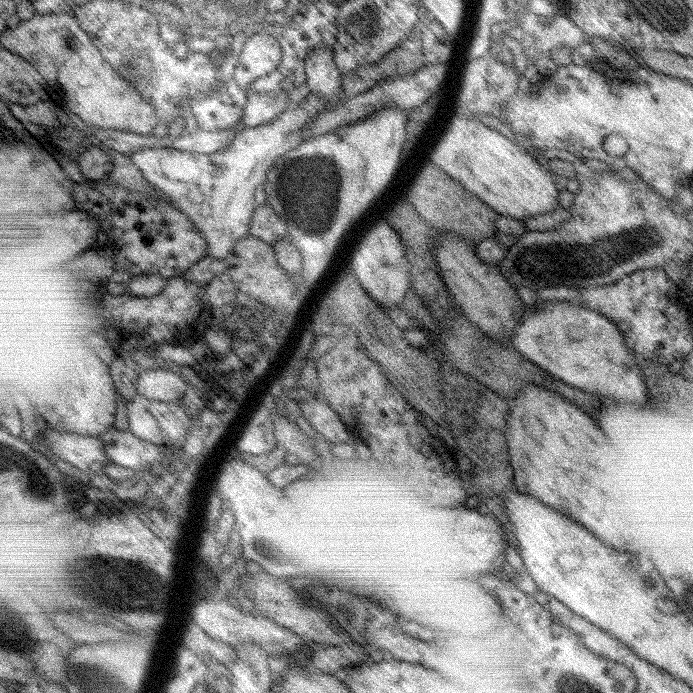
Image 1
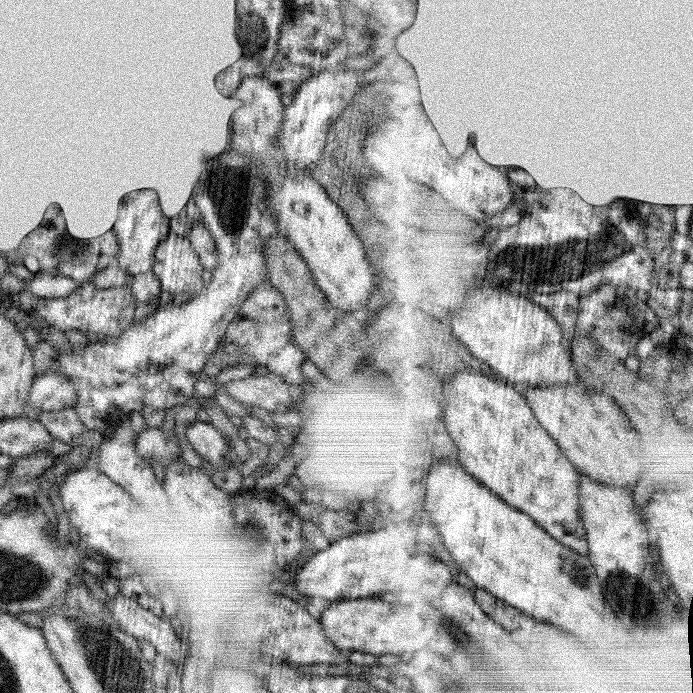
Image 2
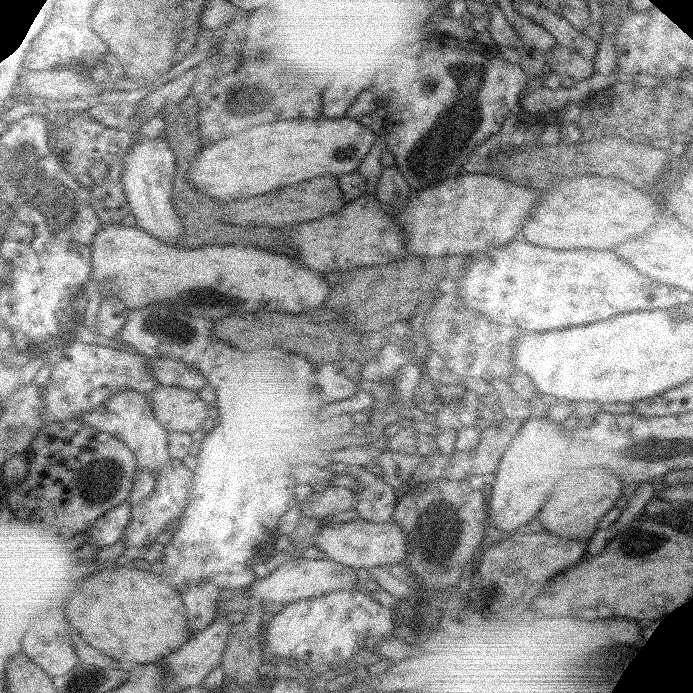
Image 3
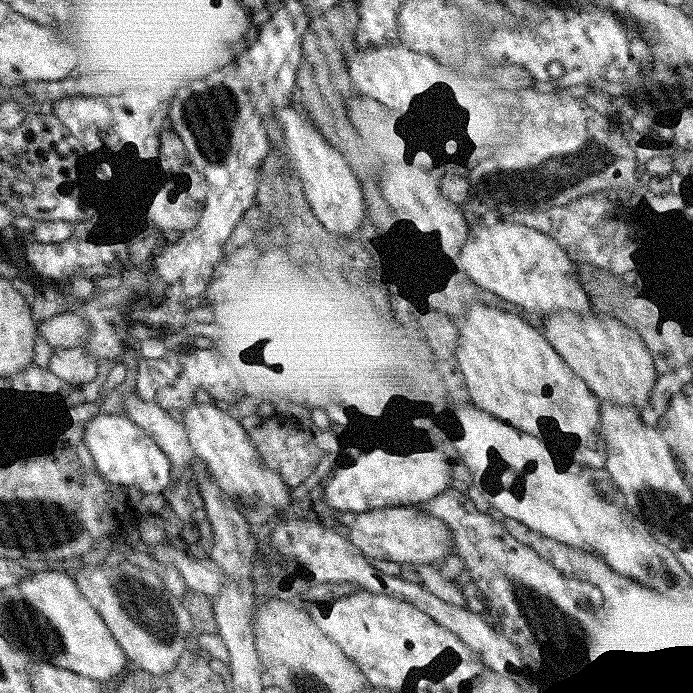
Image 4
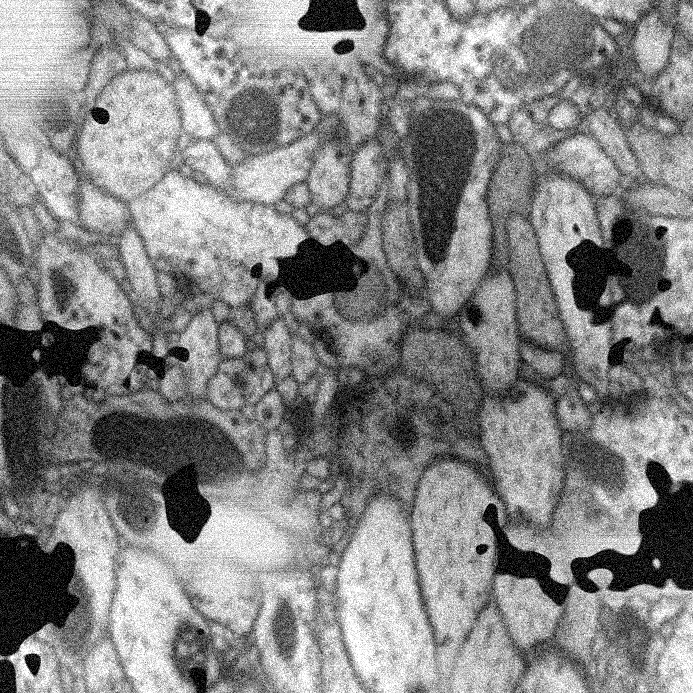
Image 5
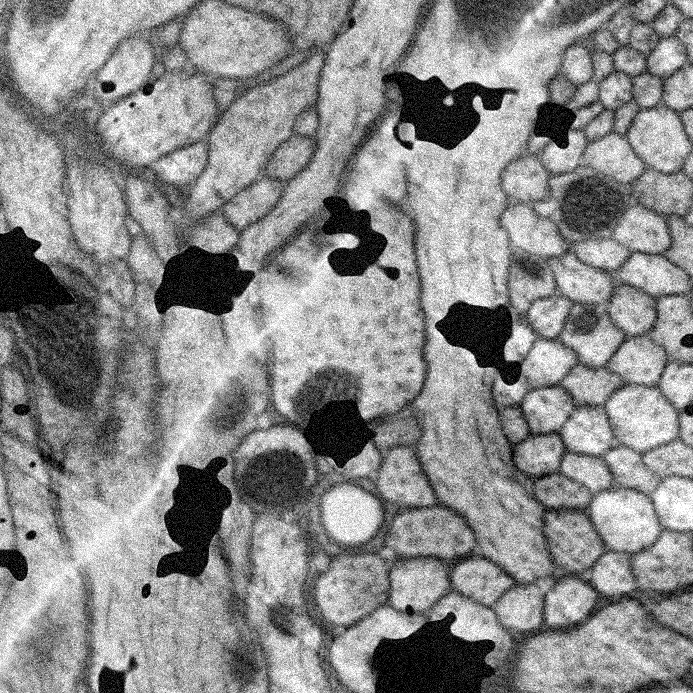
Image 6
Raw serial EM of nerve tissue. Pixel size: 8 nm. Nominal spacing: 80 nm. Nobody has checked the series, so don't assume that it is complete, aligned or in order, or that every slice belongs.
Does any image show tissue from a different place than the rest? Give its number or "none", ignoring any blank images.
6

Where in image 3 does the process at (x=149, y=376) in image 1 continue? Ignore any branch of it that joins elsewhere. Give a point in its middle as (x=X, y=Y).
(x=200, y=600)

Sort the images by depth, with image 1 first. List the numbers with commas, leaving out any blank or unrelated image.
1, 4, 2, 3, 5

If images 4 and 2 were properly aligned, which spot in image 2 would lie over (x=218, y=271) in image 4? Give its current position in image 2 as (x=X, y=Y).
(x=222, y=344)

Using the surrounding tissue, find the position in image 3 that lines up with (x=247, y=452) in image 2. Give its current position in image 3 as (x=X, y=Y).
(x=373, y=476)

